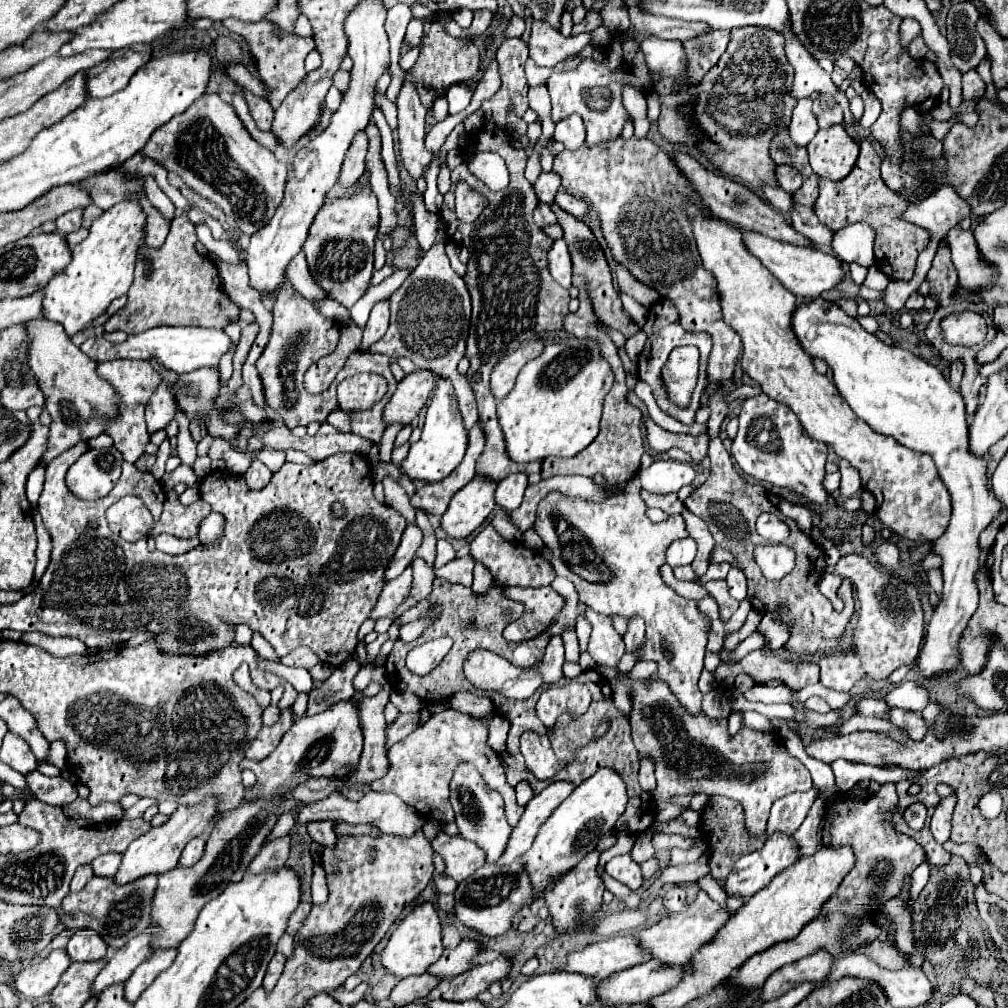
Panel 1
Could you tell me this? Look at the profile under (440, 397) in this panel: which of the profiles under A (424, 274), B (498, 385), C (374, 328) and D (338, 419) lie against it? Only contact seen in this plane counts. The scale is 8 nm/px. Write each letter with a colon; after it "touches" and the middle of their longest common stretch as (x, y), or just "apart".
A: touches (457, 401)
B: apart
C: apart
D: apart

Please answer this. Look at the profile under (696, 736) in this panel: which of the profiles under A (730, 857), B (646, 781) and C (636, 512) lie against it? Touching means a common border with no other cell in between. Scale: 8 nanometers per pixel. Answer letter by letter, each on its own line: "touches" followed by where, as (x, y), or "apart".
A: touches (742, 814)
B: touches (653, 771)
C: touches (676, 695)

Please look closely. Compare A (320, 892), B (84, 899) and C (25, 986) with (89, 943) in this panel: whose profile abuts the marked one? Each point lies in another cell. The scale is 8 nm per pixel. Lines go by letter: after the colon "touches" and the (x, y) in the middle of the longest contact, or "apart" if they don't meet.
A: apart
B: touches (97, 933)
C: touches (68, 954)

